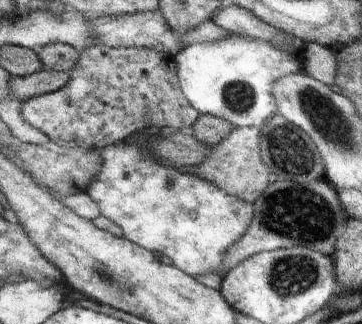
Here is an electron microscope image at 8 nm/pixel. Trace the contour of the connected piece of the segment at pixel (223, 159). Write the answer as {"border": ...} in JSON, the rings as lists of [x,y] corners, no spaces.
{"border":[[[235,128],[219,145],[212,147],[213,151],[199,165],[182,170],[187,171],[187,173],[193,173],[193,175],[217,185],[221,191],[237,197],[241,201],[255,203],[270,184],[270,171],[261,157],[260,139],[261,133],[259,133],[258,128]]]}

